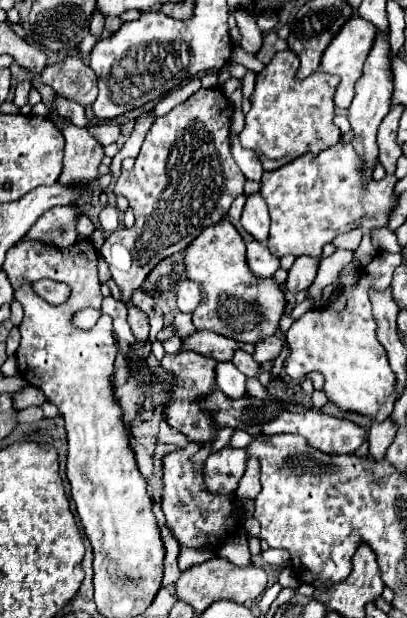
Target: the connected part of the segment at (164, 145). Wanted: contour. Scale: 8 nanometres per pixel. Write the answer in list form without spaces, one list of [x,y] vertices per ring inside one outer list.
[[[201,88],[189,100],[175,106],[169,114],[155,120],[153,128],[149,130],[141,146],[133,170],[121,172],[115,184],[115,194],[121,194],[129,200],[129,206],[133,208],[135,214],[135,226],[129,230],[123,228],[111,232],[105,238],[105,244],[101,246],[101,256],[109,264],[113,280],[123,290],[125,304],[129,302],[131,292],[143,284],[147,274],[161,260],[165,260],[175,252],[183,252],[205,228],[221,222],[227,216],[235,196],[243,194],[245,176],[241,174],[231,156],[231,140],[229,140],[231,114],[233,104],[223,94],[221,88]]]

